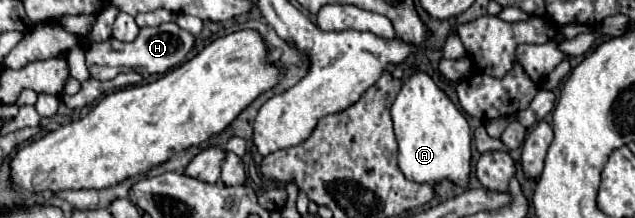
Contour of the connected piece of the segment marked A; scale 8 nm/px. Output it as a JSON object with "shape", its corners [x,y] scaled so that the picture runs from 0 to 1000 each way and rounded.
{"shape":[[[657,326],[635,372],[616,491],[616,546],[628,656],[628,775],[657,839],[691,839],[710,821],[720,849],[739,839],[742,794],[742,592],[729,518],[688,399],[679,344]]]}

